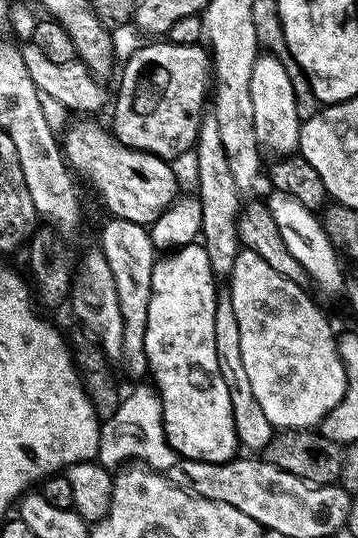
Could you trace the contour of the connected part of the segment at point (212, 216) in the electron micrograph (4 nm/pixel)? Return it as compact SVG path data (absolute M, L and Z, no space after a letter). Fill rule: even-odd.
M214 111L203 113L199 137L195 140L195 180L199 183L197 195L201 202L201 243L205 254L209 254L209 266L217 278L230 277L233 262L241 250L235 221L238 219L241 203L239 187L233 182L233 170L229 170L229 158L225 158L225 145L221 143L221 130L217 128Z

